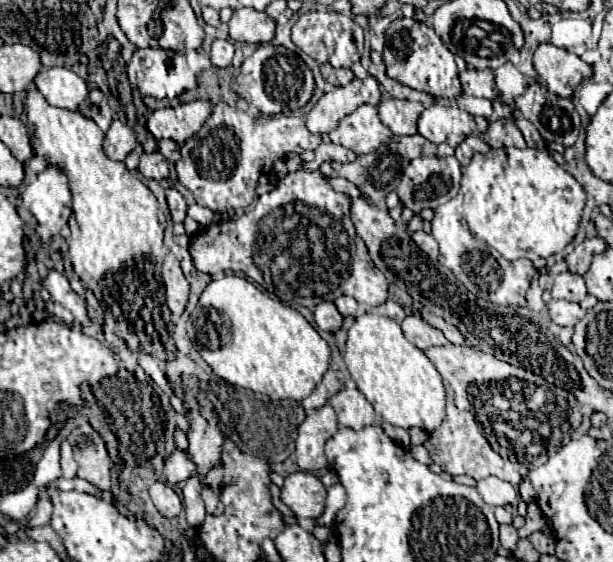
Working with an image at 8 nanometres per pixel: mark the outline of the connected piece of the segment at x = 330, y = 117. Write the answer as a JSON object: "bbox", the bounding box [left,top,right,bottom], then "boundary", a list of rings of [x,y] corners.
{"bbox":[307,77,381,135],"boundary":[[[367,77],[365,81],[353,79],[345,87],[337,87],[333,91],[323,93],[323,97],[317,101],[317,105],[307,115],[307,127],[313,133],[327,135],[337,127],[339,119],[353,113],[359,105],[379,105],[381,91],[379,81],[375,77]]]}

